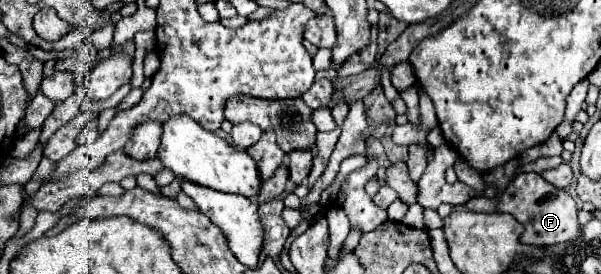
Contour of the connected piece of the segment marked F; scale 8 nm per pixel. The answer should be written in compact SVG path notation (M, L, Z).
M522 173L518 175L498 197L498 205L496 205L498 213L510 213L518 219L518 223L522 223L524 231L520 235L520 241L526 245L556 245L556 243L564 243L564 241L572 241L572 237L576 237L576 233L580 233L580 225L578 225L578 209L574 199L570 197L568 191L558 189L554 185L550 185L548 181L544 181L538 173Z

